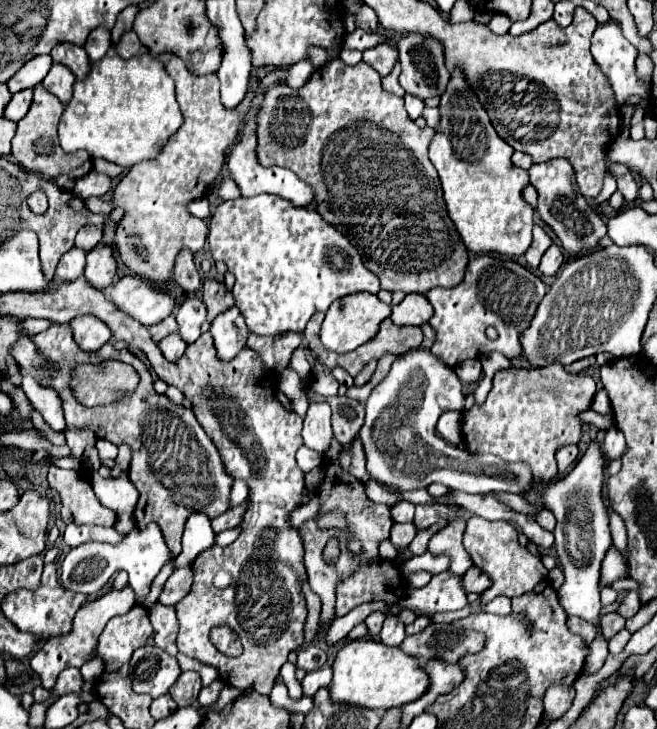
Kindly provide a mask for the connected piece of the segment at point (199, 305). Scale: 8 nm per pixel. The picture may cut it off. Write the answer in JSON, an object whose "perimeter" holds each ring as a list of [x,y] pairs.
{"perimeter":[[[189,297],[177,311],[177,323],[179,323],[179,335],[187,343],[197,341],[201,333],[209,331],[209,321],[203,301],[197,297]]]}

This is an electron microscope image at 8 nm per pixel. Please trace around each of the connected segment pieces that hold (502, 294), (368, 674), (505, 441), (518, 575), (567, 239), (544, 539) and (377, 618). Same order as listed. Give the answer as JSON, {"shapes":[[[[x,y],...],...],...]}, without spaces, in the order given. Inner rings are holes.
{"shapes":[[[[477,255],[475,259],[471,257],[467,263],[465,277],[457,287],[451,287],[451,289],[433,287],[425,293],[427,301],[433,305],[433,317],[427,321],[435,331],[435,343],[431,347],[433,355],[437,355],[451,369],[461,361],[479,359],[481,355],[485,355],[489,351],[499,351],[509,359],[521,357],[519,335],[529,325],[529,321],[535,315],[537,305],[545,293],[547,293],[547,287],[543,285],[543,281],[515,261],[495,259],[491,255]]],[[[357,639],[347,643],[333,663],[333,683],[329,685],[333,701],[347,701],[369,709],[387,711],[419,699],[429,689],[429,677],[419,659],[399,647],[387,647],[381,641]]],[[[555,363],[545,369],[497,371],[493,387],[483,405],[473,405],[463,413],[463,441],[471,453],[493,453],[503,461],[525,461],[537,481],[557,475],[555,451],[581,439],[583,423],[579,415],[593,403],[597,387],[589,375],[573,375]]],[[[471,517],[463,537],[463,545],[473,559],[473,565],[483,569],[493,579],[493,587],[480,595],[481,603],[489,603],[497,595],[517,597],[521,593],[529,593],[539,581],[547,577],[547,569],[541,565],[539,557],[529,553],[527,547],[519,545],[517,529],[507,521],[487,521],[483,517]]],[[[555,159],[549,163],[535,163],[529,169],[531,185],[539,193],[539,217],[543,223],[547,223],[553,233],[561,239],[563,247],[571,255],[583,255],[587,251],[593,251],[597,247],[597,241],[607,235],[605,221],[597,215],[595,209],[589,207],[587,199],[581,193],[575,193],[575,173],[567,159]]],[[[527,521],[525,527],[523,527],[523,533],[527,535],[527,539],[539,547],[545,547],[545,549],[551,549],[553,547],[553,533],[545,531],[543,527],[537,527],[535,521]]],[[[373,611],[367,619],[365,619],[365,625],[367,625],[367,631],[371,637],[377,637],[379,631],[381,631],[381,623],[383,623],[385,615],[381,611]]]]}

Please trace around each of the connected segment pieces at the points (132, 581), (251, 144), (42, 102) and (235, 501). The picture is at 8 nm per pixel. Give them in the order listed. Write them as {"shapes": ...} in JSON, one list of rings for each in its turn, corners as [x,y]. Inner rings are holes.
{"shapes":[[[[151,523],[147,525],[145,531],[139,531],[137,527],[117,545],[109,545],[109,543],[85,543],[79,545],[77,549],[71,549],[67,553],[67,557],[61,563],[61,585],[69,591],[75,593],[97,593],[109,579],[113,573],[125,569],[129,573],[129,585],[135,591],[136,599],[145,598],[149,593],[151,581],[157,577],[159,569],[171,561],[171,553],[169,547],[165,545],[165,539],[161,535],[161,529]]],[[[249,117],[241,131],[239,131],[239,139],[237,143],[231,147],[229,155],[227,155],[227,169],[231,173],[231,177],[235,179],[235,183],[239,185],[241,193],[245,197],[253,197],[253,195],[261,195],[261,193],[271,193],[271,195],[281,195],[281,199],[289,199],[293,201],[297,207],[309,207],[315,201],[315,191],[313,187],[309,187],[305,181],[301,181],[293,171],[289,169],[279,169],[279,167],[261,167],[257,161],[257,117]]],[[[37,85],[33,89],[33,103],[31,103],[29,113],[17,123],[17,133],[11,143],[11,155],[17,159],[19,165],[23,165],[29,171],[39,173],[41,177],[55,179],[59,175],[69,175],[73,179],[79,179],[93,169],[93,161],[87,153],[65,153],[61,149],[57,141],[57,125],[59,125],[61,115],[63,115],[63,103],[55,95],[45,91],[45,87]],[[85,161],[87,161],[87,173],[85,169],[81,169]]],[[[235,481],[233,483],[233,489],[231,489],[231,507],[243,503],[249,495],[249,485],[247,483],[241,483],[241,481]]]]}

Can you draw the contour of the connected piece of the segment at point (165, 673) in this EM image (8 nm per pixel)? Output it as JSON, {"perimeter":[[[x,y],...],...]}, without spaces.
{"perimeter":[[[155,645],[141,647],[133,653],[131,679],[135,693],[147,693],[157,699],[169,691],[179,675],[181,669],[177,659]]]}

